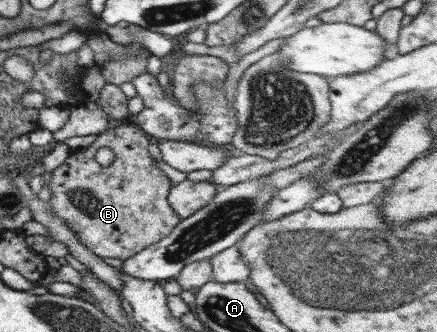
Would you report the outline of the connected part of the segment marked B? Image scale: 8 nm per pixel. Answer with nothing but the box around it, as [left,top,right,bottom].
[47,123,179,261]

